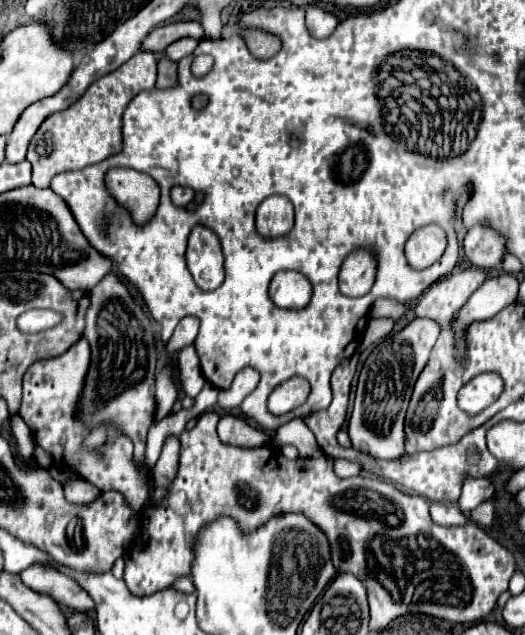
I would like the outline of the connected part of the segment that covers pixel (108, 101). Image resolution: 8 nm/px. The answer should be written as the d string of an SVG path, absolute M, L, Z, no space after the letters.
M138 51L122 67L110 75L94 81L88 91L66 111L54 113L44 121L30 141L26 159L32 163L32 185L50 187L54 175L64 171L76 171L96 165L122 149L122 113L126 105L140 93L150 91L156 85L156 55Z

